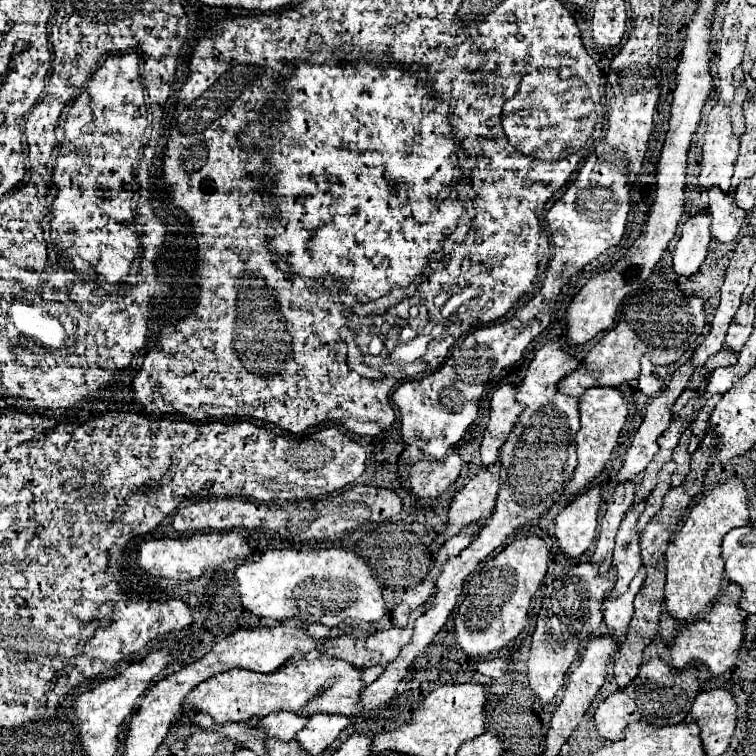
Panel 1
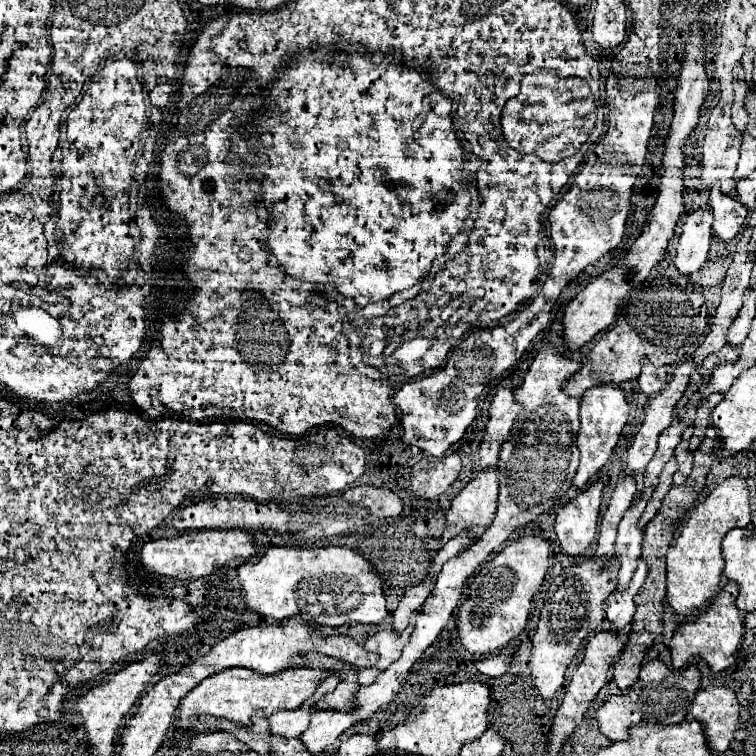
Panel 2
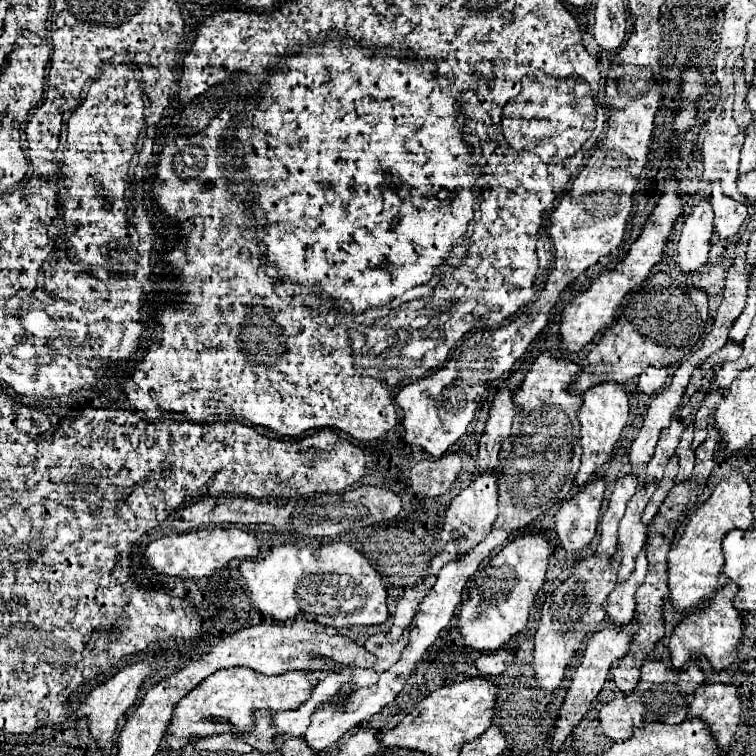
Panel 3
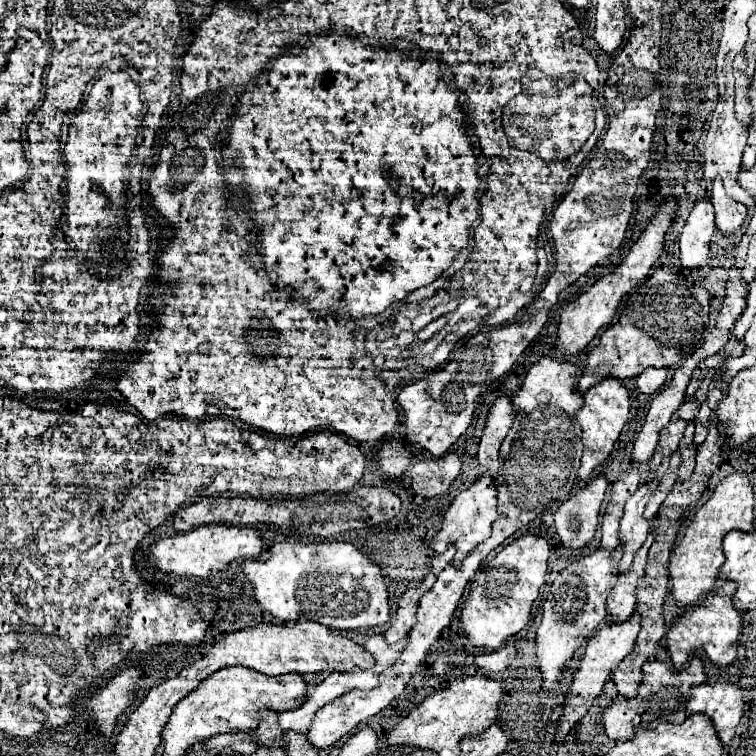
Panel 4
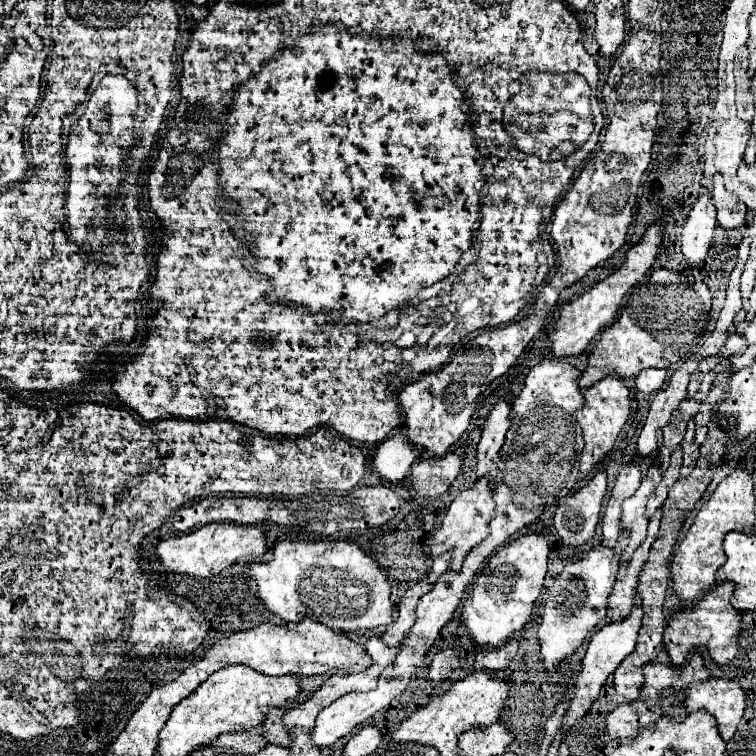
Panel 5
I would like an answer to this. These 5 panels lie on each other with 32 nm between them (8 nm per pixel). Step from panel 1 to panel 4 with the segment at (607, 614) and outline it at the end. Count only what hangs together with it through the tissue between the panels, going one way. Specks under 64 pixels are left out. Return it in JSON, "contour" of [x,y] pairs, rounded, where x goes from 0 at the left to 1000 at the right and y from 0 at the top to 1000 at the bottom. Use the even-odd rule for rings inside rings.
{"contour":[[[868,688],[860,690],[860,706],[857,706],[857,714],[852,717],[852,722],[841,730],[839,735],[839,749],[836,749],[836,757],[828,759],[820,759],[817,762],[817,770],[812,772],[804,794],[802,794],[802,807],[807,812],[807,823],[812,825],[820,825],[825,820],[833,820],[833,812],[836,807],[841,804],[841,775],[844,770],[849,767],[852,762],[852,749],[854,749],[854,735],[857,735],[857,725],[862,720],[862,698],[868,696]]]}

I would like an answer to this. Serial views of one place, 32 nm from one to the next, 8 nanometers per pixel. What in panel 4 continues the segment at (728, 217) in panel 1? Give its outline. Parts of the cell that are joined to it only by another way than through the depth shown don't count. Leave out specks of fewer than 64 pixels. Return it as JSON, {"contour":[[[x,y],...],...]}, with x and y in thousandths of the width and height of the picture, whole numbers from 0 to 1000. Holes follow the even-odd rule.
{"contour":[[[942,259],[939,265],[942,265],[944,278],[947,278],[947,302],[958,312],[976,304],[987,288],[987,272],[974,267],[966,259]]]}

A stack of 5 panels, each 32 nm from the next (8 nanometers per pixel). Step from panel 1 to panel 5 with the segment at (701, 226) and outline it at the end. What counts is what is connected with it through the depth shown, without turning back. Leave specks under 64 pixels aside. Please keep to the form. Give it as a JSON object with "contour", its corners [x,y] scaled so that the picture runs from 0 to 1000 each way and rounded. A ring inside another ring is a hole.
{"contour":[[[931,257],[921,265],[913,278],[910,294],[902,302],[902,336],[910,352],[923,352],[934,344],[942,310],[947,302],[947,275],[942,270],[942,259]]]}

